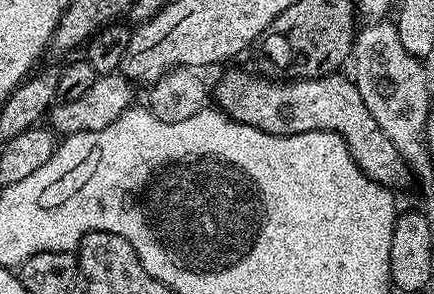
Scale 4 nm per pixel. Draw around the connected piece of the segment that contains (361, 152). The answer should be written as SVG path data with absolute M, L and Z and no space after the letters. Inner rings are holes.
M228 71L217 81L216 91L214 87L215 106L234 121L271 135L332 131L348 146L350 157L363 175L389 189L406 186L410 183L410 172L398 149L394 149L394 141L378 129L378 121L374 121L370 109L366 109L366 101L362 101L355 82L342 76L337 73L321 79L280 82L272 77L263 79L260 75L251 75L248 71Z

